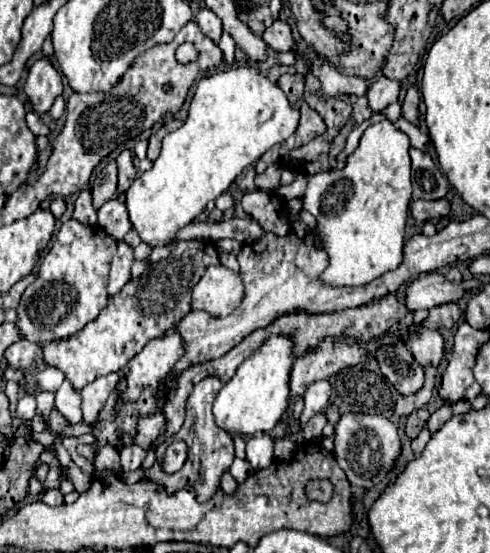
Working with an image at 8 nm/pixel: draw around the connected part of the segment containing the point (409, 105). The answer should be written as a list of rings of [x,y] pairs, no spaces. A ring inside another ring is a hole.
[[[411,86],[405,94],[405,100],[403,100],[403,118],[409,120],[411,124],[419,126],[421,130],[425,130],[425,126],[421,124],[421,114],[419,114],[419,92],[415,86]]]

